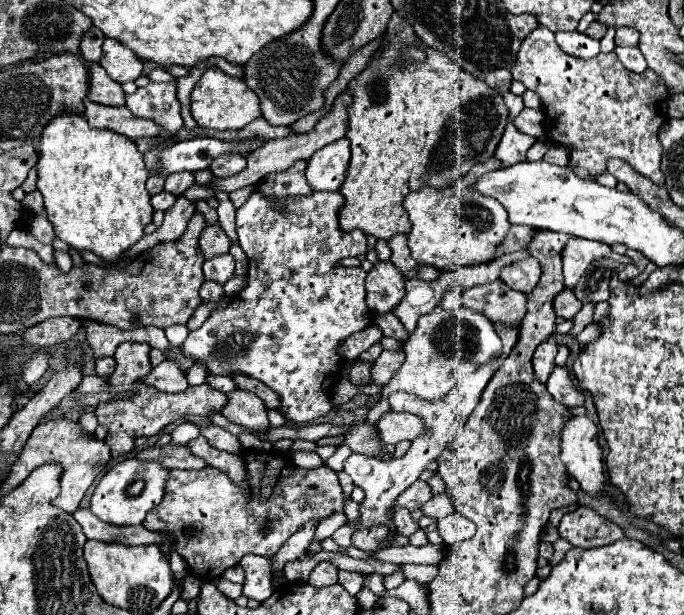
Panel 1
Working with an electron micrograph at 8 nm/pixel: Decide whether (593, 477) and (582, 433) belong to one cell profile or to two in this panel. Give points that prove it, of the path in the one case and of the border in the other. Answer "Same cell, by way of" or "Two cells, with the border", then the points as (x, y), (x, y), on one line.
Same cell, by way of (582, 467), (576, 445)

